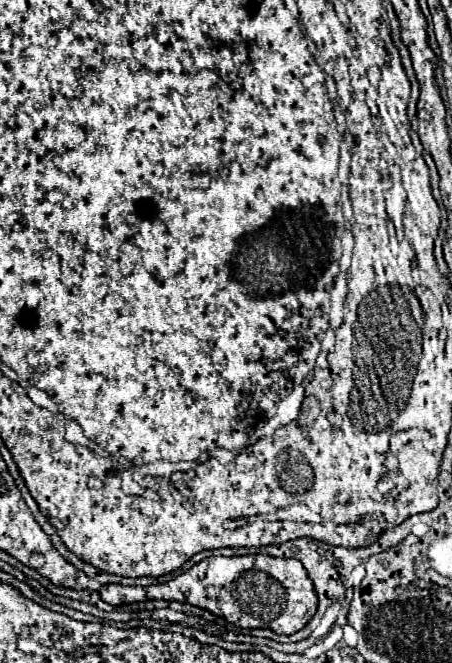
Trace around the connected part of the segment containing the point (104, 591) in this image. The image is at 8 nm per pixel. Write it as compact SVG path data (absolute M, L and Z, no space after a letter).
M103 585L99 589L99 595L109 605L121 605L123 603L123 585Z

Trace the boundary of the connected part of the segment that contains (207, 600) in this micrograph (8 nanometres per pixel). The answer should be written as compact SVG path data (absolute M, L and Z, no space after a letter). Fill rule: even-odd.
M269 555L209 557L193 565L187 573L181 573L173 581L159 585L159 587L149 587L147 593L151 593L151 599L165 599L165 601L179 601L179 603L187 601L189 605L207 609L217 617L225 617L227 623L241 627L241 629L265 627L265 629L275 631L277 635L297 633L311 621L311 617L317 611L317 595L303 565L297 559L279 559L279 557L269 557Z

